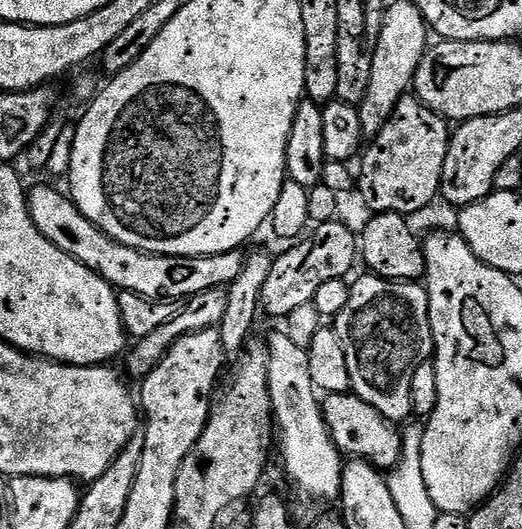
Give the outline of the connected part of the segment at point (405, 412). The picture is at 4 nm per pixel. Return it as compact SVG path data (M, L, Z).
M363 274L359 281L351 284L351 294L345 310L334 317L335 333L341 338L341 347L349 362L351 387L369 406L373 406L385 419L392 422L412 419L411 387L413 374L433 356L431 323L429 322L429 298L427 289L419 282L383 280L380 276Z

